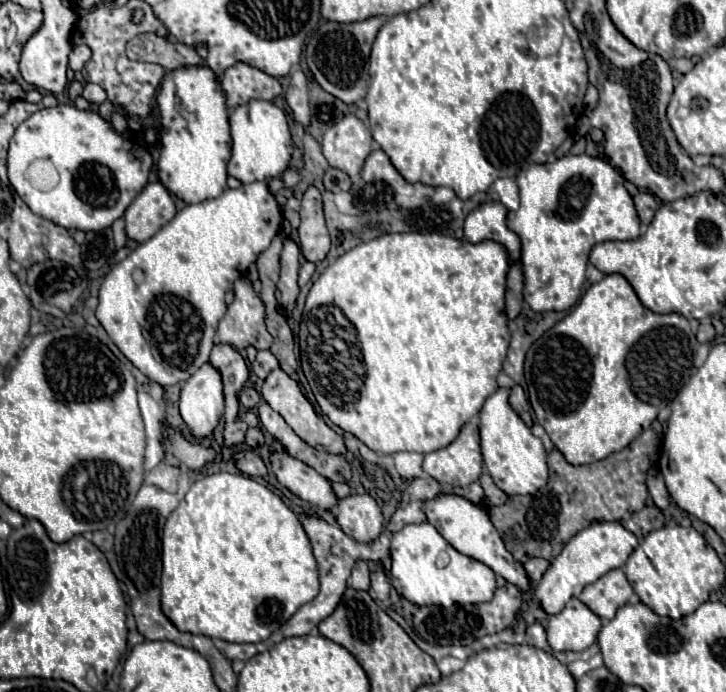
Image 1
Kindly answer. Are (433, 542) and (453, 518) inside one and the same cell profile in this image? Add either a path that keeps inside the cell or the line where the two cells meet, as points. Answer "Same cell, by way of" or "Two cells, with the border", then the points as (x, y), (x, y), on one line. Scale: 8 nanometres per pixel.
Two cells, with the border (427, 521), (440, 531), (441, 536), (455, 550), (461, 551), (461, 554), (469, 555), (469, 558), (483, 562), (483, 564), (492, 568), (496, 575)

